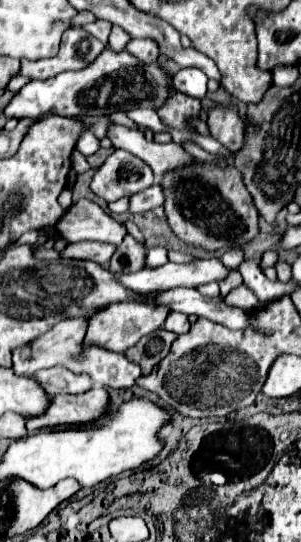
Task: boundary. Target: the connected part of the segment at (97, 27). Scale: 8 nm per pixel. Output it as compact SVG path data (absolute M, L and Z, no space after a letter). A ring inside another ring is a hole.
M96 20L93 23L88 23L83 26L89 34L101 40L106 48L110 48L108 37L111 32L112 24L106 20Z

